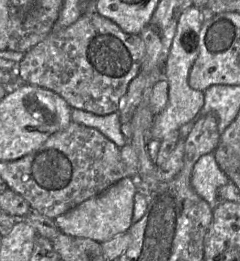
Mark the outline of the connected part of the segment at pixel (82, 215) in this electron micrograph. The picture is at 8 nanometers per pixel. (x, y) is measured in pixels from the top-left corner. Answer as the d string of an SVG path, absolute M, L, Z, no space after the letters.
M134 177L123 178L100 195L90 198L70 211L54 219L60 231L66 235L89 238L99 243L129 232L133 224L134 196L137 193Z

